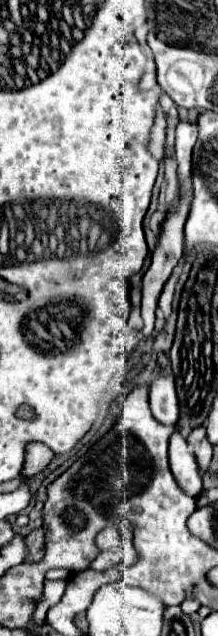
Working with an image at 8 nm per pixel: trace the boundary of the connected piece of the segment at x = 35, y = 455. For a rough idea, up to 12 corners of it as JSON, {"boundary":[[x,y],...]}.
{"boundary":[[44,443],[28,445],[26,477],[32,479],[54,457]]}

